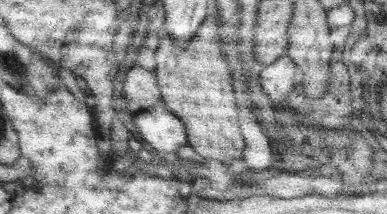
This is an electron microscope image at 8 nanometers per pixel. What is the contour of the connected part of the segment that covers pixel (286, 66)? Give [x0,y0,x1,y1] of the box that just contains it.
[259,53,297,106]

